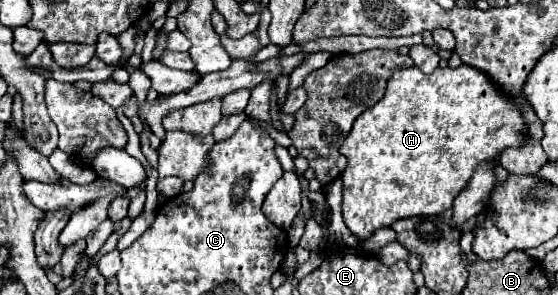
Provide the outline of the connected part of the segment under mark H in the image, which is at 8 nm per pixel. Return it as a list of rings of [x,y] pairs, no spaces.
[[[461,65],[457,69],[451,67],[437,67],[431,75],[421,73],[417,67],[409,67],[409,69],[399,69],[393,73],[393,77],[389,79],[389,89],[385,93],[385,97],[373,105],[373,109],[367,109],[365,113],[361,113],[361,117],[357,117],[357,121],[353,123],[353,129],[349,133],[349,137],[345,139],[345,143],[341,145],[341,153],[347,157],[347,167],[341,173],[341,181],[343,181],[343,203],[341,203],[341,211],[343,211],[343,221],[349,227],[349,231],[365,241],[369,239],[377,229],[383,227],[391,227],[395,221],[405,219],[405,217],[419,217],[419,215],[441,215],[443,211],[447,211],[453,205],[453,199],[457,197],[457,193],[461,193],[461,189],[467,185],[469,175],[473,175],[473,169],[487,159],[495,159],[497,155],[501,155],[507,147],[513,145],[521,145],[521,141],[525,141],[525,133],[527,133],[527,125],[523,123],[523,117],[519,113],[519,101],[513,101],[509,97],[503,97],[503,93],[489,83],[489,77],[485,77],[481,71],[469,67],[469,65]]]

